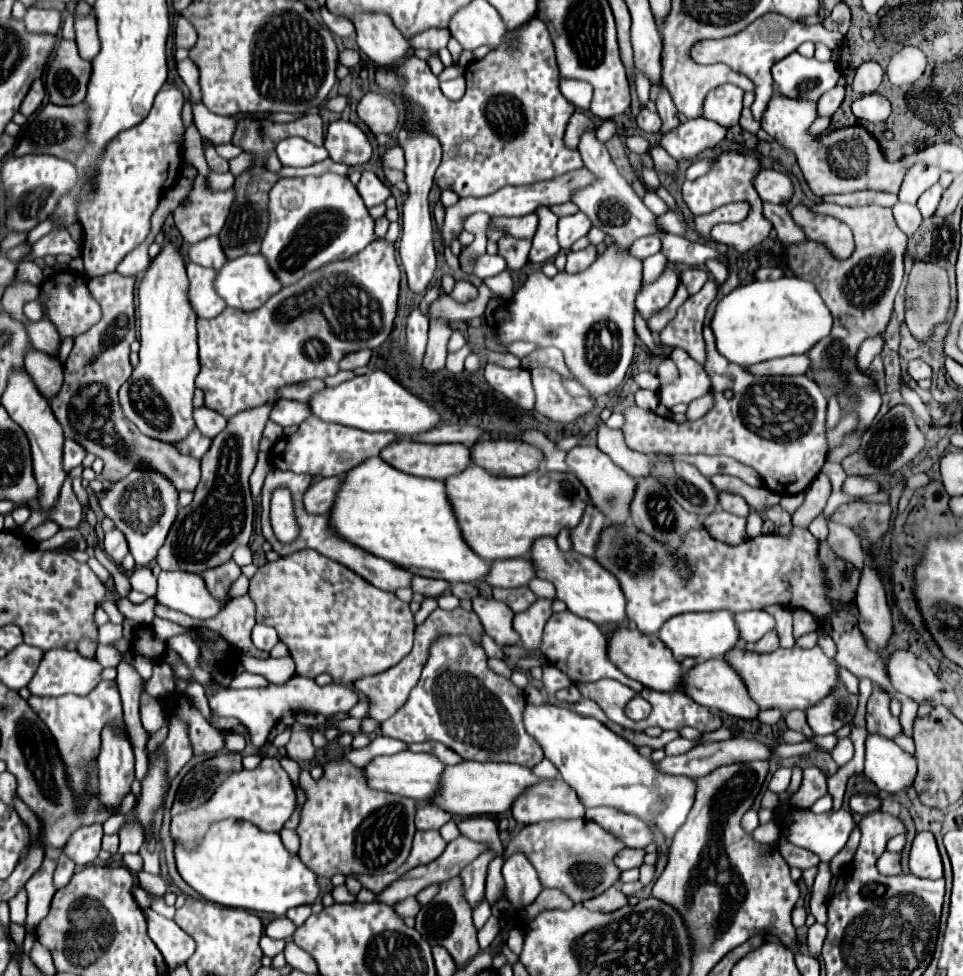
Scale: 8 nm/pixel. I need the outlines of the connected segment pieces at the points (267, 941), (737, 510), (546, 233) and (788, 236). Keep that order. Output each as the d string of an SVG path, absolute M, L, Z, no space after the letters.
M262 936L260 946L262 946L262 952L264 952L264 954L278 954L278 952L284 950L284 946L286 946L288 942L292 942L292 938L286 938L286 940L272 940L272 938L268 938L268 936Z
M722 492L720 494L720 506L722 510L728 510L732 514L738 514L738 516L748 516L750 514L750 506L746 504L746 500L738 494L728 494L728 492Z
M536 208L538 214L538 230L532 240L532 250L530 250L530 262L542 264L552 260L558 252L558 240L556 240L556 222L558 216L550 212L550 208Z
M762 202L762 212L764 212L766 220L770 220L772 228L778 232L782 244L796 244L800 240L806 240L804 232L796 226L796 222L792 220L792 216L790 216L786 206Z

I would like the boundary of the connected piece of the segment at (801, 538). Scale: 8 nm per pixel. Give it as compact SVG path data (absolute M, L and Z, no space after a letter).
M626 520L622 528L606 526L602 536L598 538L598 548L594 552L594 560L598 560L616 580L622 584L622 592L626 596L626 614L644 634L656 634L660 626L680 614L680 612L710 612L710 610L764 610L768 606L784 606L788 610L806 610L818 618L820 624L826 622L826 616L834 612L834 606L828 598L826 576L822 572L822 562L818 558L818 540L804 528L794 526L788 536L780 534L760 534L750 538L738 546L722 544L714 540L706 528L694 528L686 532L686 540L682 542L682 552L690 560L690 580L682 580L678 576L678 568L670 568L670 556L666 556L666 544L658 544L646 532L638 532L632 520Z

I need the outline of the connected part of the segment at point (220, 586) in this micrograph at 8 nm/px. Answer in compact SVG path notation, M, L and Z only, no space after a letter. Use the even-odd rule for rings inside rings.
M228 560L226 564L218 566L218 568L208 568L202 578L206 582L206 586L210 588L212 596L224 600L226 592L230 588L230 584L240 576L240 566L234 560Z

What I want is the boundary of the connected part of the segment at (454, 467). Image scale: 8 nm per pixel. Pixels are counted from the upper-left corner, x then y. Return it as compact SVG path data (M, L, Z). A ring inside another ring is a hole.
M410 438L390 444L380 458L400 472L434 480L446 480L470 466L470 450L464 444L422 444Z

